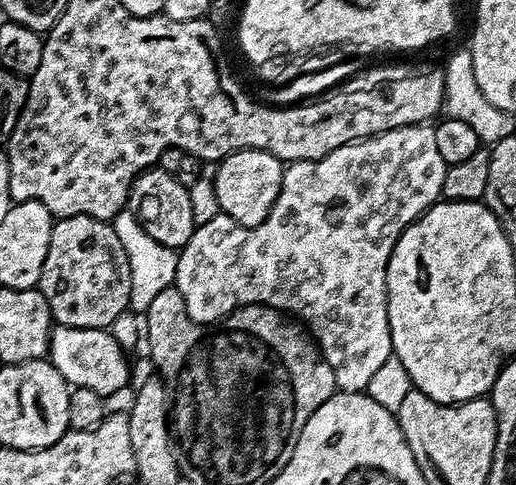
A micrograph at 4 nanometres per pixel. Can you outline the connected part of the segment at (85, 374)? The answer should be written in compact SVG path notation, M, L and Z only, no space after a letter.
M57 324L52 331L48 359L69 386L92 389L105 399L120 392L130 379L127 352L112 333L99 327L66 327Z

